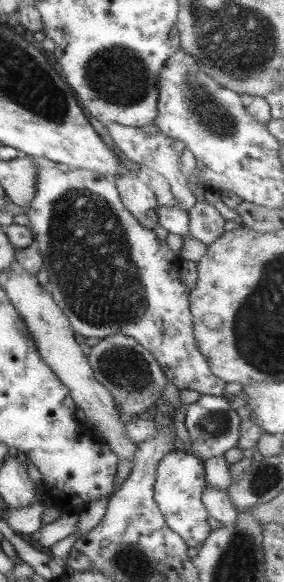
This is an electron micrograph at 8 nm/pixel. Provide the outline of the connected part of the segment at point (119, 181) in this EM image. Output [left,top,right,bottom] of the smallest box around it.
[113,170,157,230]

